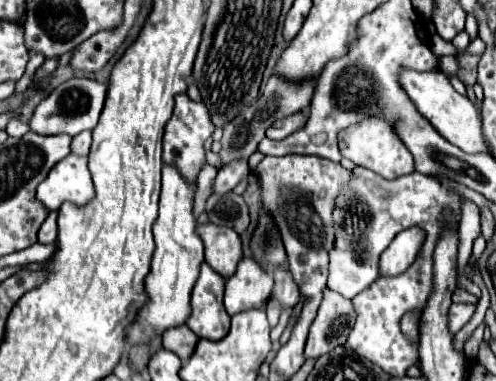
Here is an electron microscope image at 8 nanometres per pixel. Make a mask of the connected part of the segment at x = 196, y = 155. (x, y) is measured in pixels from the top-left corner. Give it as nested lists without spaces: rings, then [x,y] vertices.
[[[186,93],[176,95],[174,111],[170,121],[164,127],[164,137],[162,137],[162,161],[168,165],[178,167],[178,173],[188,181],[196,183],[196,177],[200,169],[206,165],[206,155],[204,155],[204,141],[214,133],[214,125],[210,123],[210,115],[204,103],[192,101]]]

